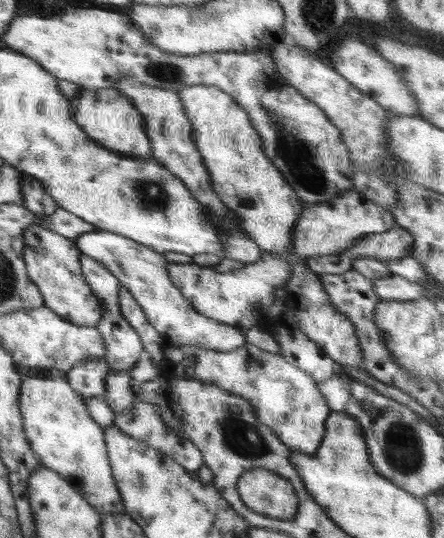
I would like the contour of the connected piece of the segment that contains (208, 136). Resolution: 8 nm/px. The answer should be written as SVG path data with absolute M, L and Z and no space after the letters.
M188 86L182 88L180 100L184 105L186 117L193 126L193 141L198 147L202 161L210 173L214 194L236 213L241 221L241 227L249 237L266 252L278 252L281 256L288 256L292 252L292 232L294 224L302 216L302 211L307 204L294 192L294 189L284 180L282 173L274 166L274 163L264 155L262 139L258 131L252 126L248 112L245 108L234 102L230 94L222 92L214 86Z

